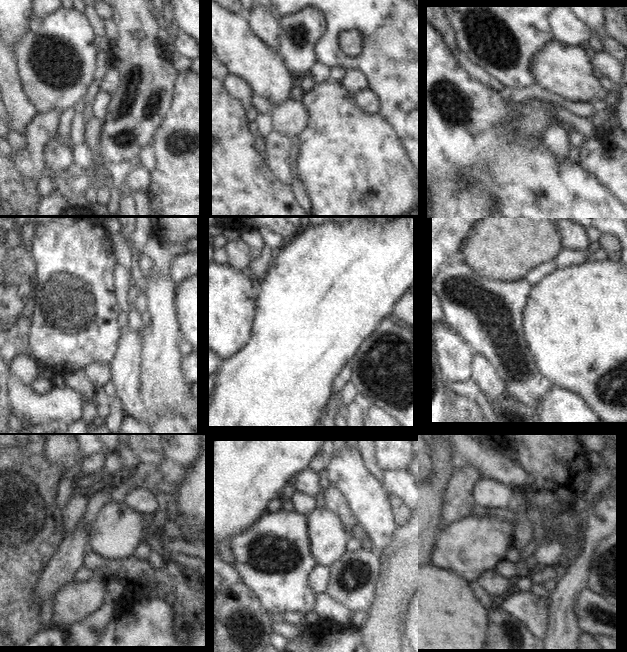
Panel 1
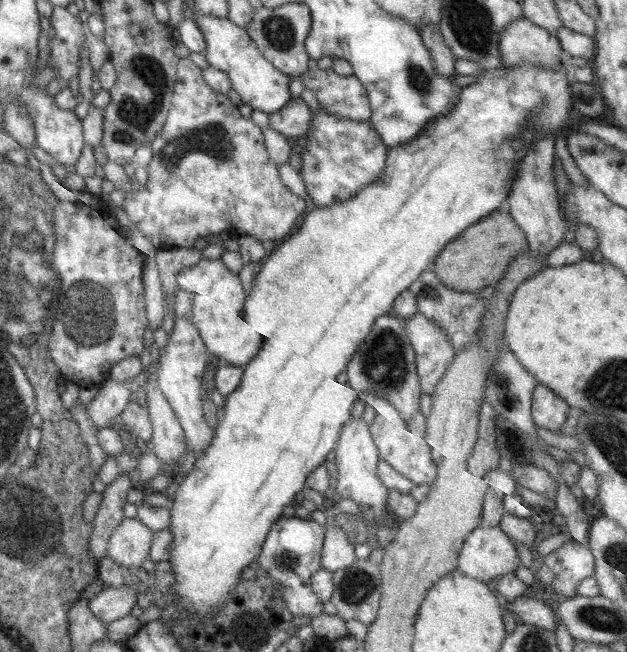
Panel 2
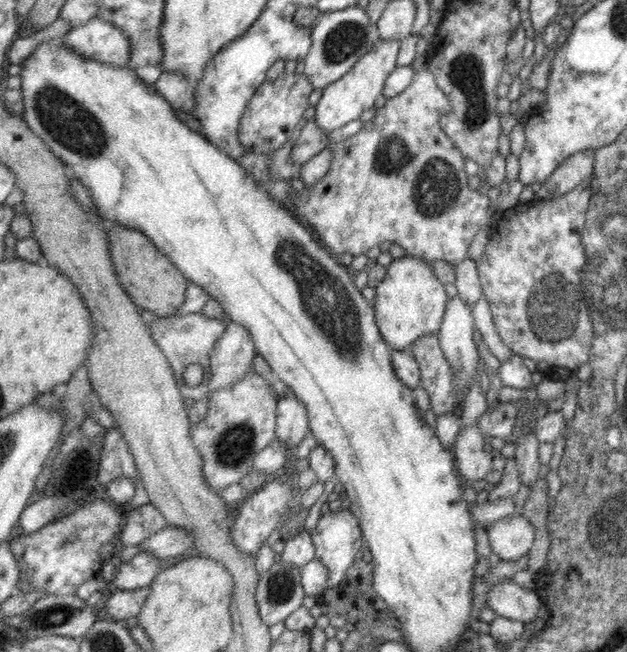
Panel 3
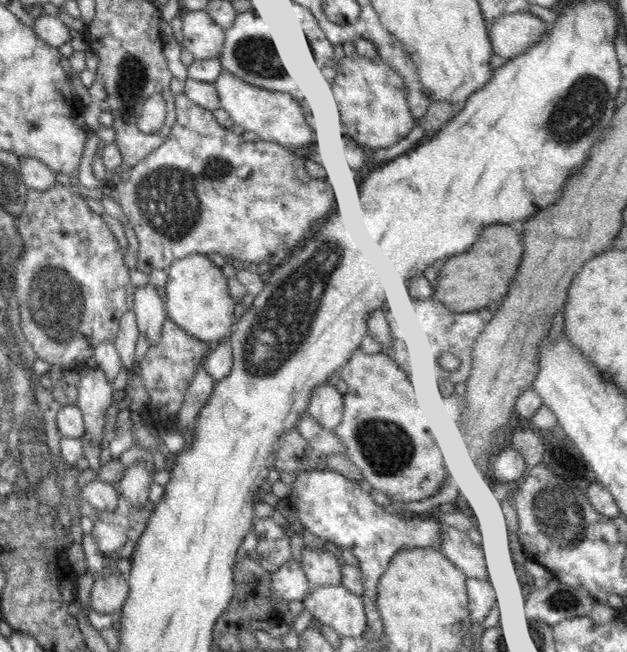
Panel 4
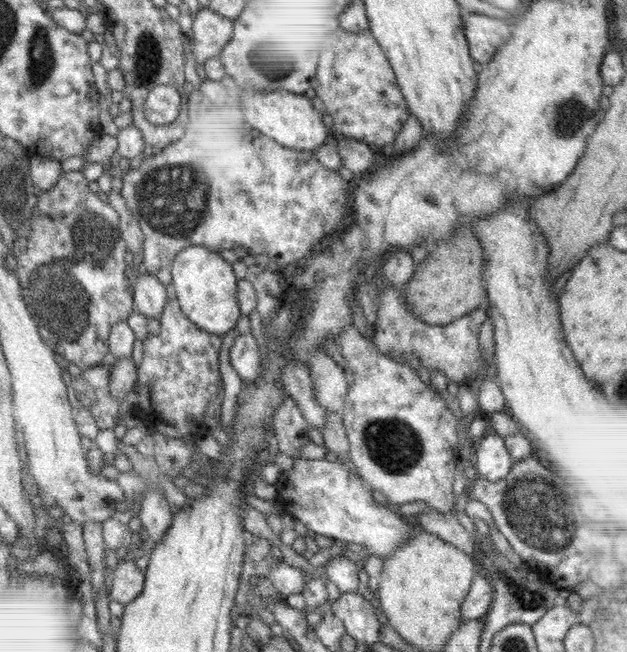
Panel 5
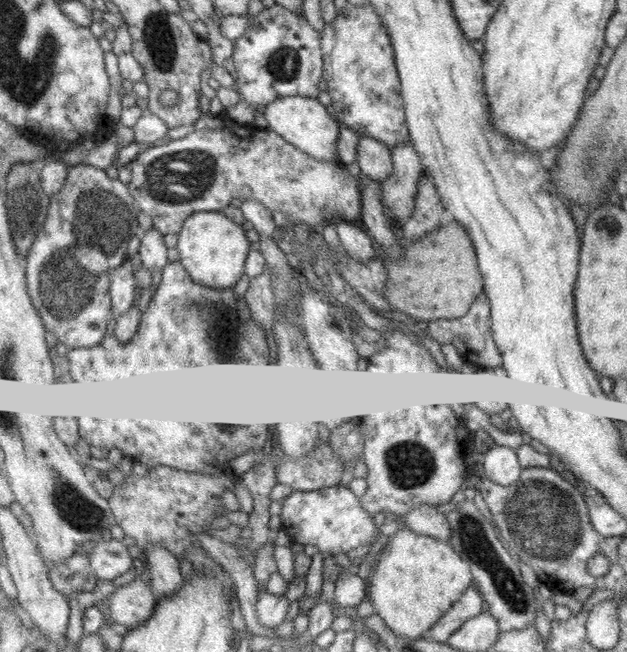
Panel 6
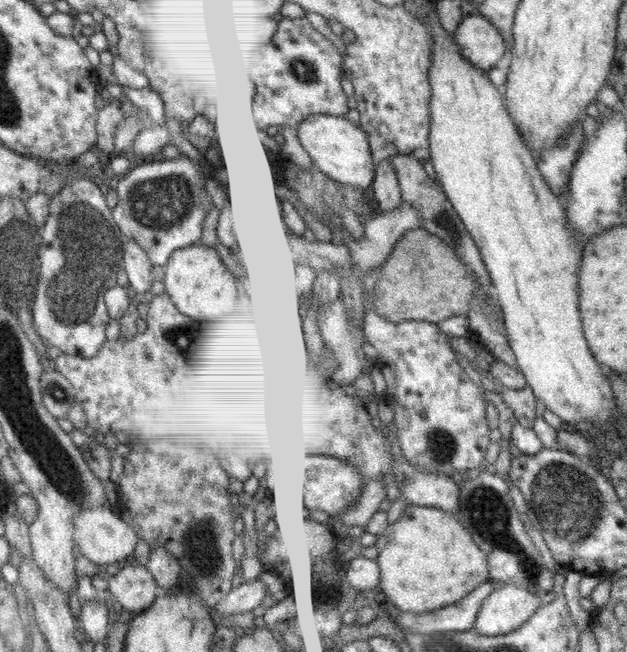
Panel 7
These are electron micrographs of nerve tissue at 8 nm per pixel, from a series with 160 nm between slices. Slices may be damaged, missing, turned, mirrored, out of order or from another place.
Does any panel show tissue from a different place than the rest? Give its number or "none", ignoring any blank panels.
none

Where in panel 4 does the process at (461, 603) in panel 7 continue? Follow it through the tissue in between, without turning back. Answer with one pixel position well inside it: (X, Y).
(483, 596)

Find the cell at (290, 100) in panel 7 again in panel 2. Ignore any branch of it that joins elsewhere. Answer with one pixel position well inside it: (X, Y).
(280, 33)

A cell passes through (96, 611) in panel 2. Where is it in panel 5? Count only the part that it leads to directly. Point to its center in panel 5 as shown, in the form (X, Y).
(128, 580)

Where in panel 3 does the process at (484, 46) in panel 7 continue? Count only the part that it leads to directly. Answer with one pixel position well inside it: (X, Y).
(101, 42)

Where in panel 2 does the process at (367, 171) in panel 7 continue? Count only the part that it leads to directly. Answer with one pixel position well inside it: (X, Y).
(228, 49)

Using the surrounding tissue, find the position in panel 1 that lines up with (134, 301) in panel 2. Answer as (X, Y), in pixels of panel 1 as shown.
(110, 291)

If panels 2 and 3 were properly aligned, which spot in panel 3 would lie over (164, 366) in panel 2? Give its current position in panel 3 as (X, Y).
(476, 360)

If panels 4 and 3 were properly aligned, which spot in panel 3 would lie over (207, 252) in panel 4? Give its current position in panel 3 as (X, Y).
(401, 245)

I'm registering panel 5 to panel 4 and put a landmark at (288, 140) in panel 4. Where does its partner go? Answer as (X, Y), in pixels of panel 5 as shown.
(295, 130)

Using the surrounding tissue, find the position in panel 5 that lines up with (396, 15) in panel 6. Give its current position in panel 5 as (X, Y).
(395, 24)

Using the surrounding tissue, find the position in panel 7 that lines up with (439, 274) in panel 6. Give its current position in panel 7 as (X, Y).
(448, 276)

